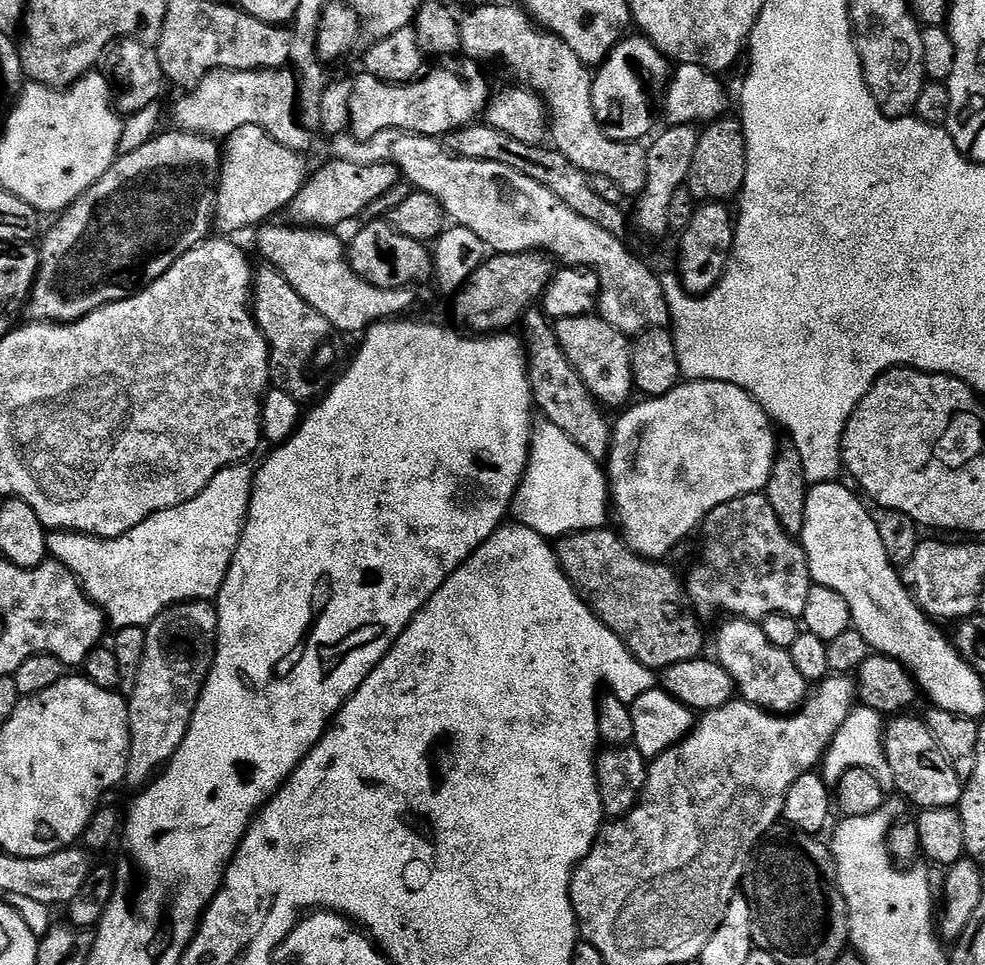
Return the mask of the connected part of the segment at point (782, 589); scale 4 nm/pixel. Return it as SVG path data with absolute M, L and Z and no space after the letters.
M748 493L718 506L704 520L703 532L700 557L697 558L688 580L686 576L688 599L697 613L724 611L728 612L724 614L757 622L763 622L767 616L774 614L803 617L806 598L813 586L804 545L784 529L782 522L778 522L778 514L774 514L774 506L770 506L767 495Z

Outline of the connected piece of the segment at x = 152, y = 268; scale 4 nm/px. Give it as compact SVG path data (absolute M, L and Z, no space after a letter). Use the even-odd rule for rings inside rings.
M161 131L152 140L132 153L117 155L116 160L110 166L110 170L106 170L106 174L102 174L102 178L98 178L98 182L94 182L94 186L90 186L90 190L83 192L70 207L59 213L57 220L60 221L49 230L48 237L46 237L46 232L43 237L43 240L45 239L44 245L41 243L38 248L40 265L36 271L36 280L32 284L32 295L29 296L26 305L27 315L32 315L29 317L33 321L69 324L75 320L80 320L86 314L90 314L102 306L125 300L128 296L140 291L141 288L154 283L158 278L162 278L162 274L166 274L166 270L170 270L170 266L174 266L174 262L178 262L178 258L182 258L182 254L194 250L199 244L203 244L205 240L209 239L216 219L216 185L220 182L221 145L215 139L207 136L197 136L194 132L171 131Z

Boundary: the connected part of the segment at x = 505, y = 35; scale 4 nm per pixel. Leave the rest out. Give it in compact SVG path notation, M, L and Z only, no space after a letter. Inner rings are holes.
M484 4L473 12L468 12L459 17L460 43L463 55L473 56L476 60L501 60L512 67L512 72L517 76L519 83L529 92L535 92L550 105L554 115L550 120L550 140L557 152L566 157L571 164L578 166L578 170L588 173L589 177L601 176L612 184L617 184L629 198L639 196L646 186L646 158L647 147L643 143L630 141L614 141L604 132L604 128L595 117L594 98L592 97L593 73L589 65L583 64L554 33L541 30L536 21L523 7L515 8L512 4Z

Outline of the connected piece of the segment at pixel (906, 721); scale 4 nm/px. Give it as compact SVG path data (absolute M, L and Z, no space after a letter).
M900 714L889 719L884 729L884 749L890 762L895 791L900 791L899 795L905 801L908 799L910 803L917 804L917 809L920 810L925 808L956 808L962 798L964 781L960 779L954 766L950 766L946 754L942 754L942 750L938 750L938 742L934 742L934 734L930 734L927 723L923 719L915 720L914 717L908 715L912 714Z

